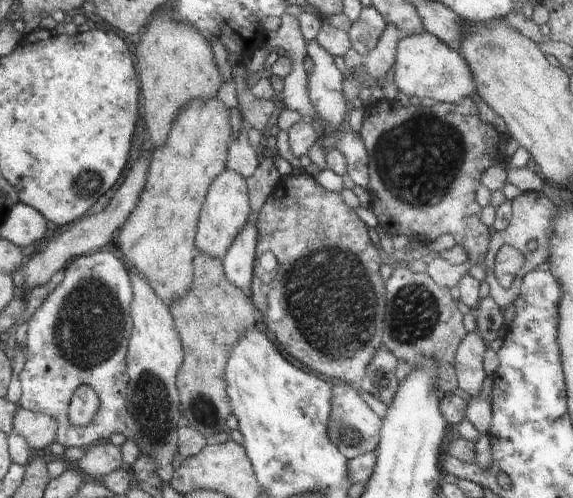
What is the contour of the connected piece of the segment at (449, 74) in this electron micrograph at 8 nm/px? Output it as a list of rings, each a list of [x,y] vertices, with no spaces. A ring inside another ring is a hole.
[[[420,32],[411,36],[401,37],[397,43],[397,54],[395,55],[395,84],[398,91],[409,98],[430,97],[437,102],[460,105],[462,101],[470,107],[474,106],[479,111],[479,117],[483,122],[491,123],[502,134],[508,134],[509,129],[504,120],[496,115],[490,106],[482,101],[480,104],[471,102],[472,95],[477,91],[473,80],[473,72],[466,63],[465,58],[459,50],[449,48],[441,39],[428,32]]]

